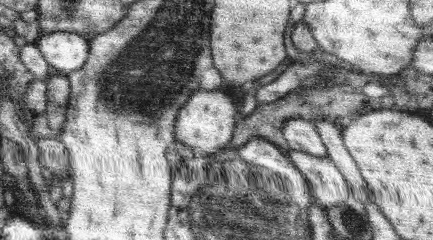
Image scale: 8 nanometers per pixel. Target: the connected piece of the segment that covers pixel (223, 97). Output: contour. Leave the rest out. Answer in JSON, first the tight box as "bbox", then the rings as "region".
{"bbox":[174,89,238,154],"region":[[[219,89],[213,91],[199,90],[193,92],[181,106],[174,127],[175,139],[191,147],[196,154],[212,154],[227,145],[234,136],[238,117],[235,102],[229,91]]]}

